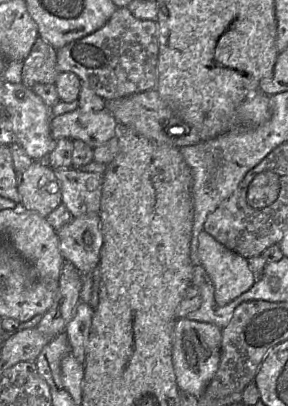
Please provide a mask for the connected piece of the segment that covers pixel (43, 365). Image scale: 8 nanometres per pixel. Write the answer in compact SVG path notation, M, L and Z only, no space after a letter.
M63 332L52 338L42 349L34 361L39 375L47 382L50 388L62 388L61 360L71 353L67 335Z

